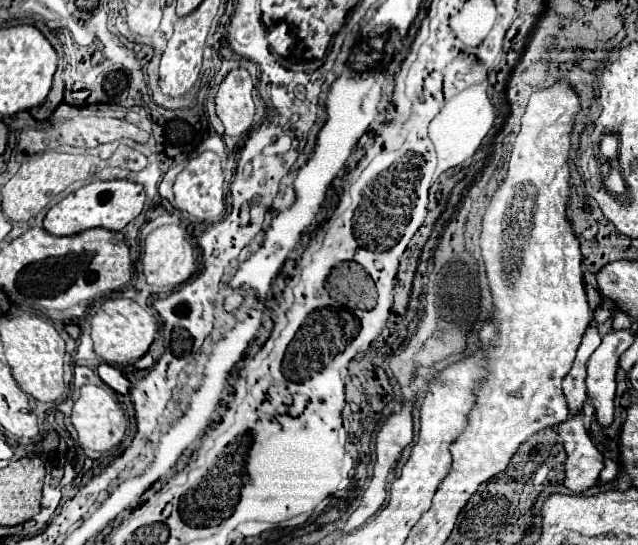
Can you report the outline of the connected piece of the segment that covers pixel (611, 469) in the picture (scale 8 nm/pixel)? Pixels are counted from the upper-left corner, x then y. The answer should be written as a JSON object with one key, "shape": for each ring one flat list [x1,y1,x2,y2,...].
{"shape":[[605,459,605,469,601,471,601,477,599,477,599,483,611,483,619,473,619,467,617,463,613,463,611,459]]}

